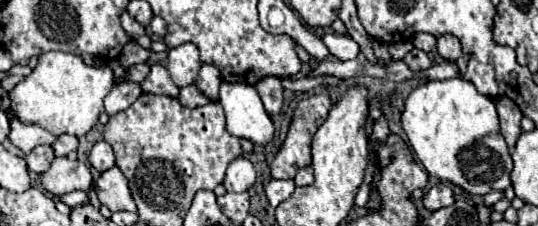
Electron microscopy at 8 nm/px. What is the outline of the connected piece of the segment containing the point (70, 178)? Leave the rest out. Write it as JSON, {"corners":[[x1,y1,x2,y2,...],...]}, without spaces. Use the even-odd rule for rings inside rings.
{"corners":[[54,158,52,166,42,174,42,186,50,194,66,194,72,190,88,190,92,186,90,170,70,158]]}

